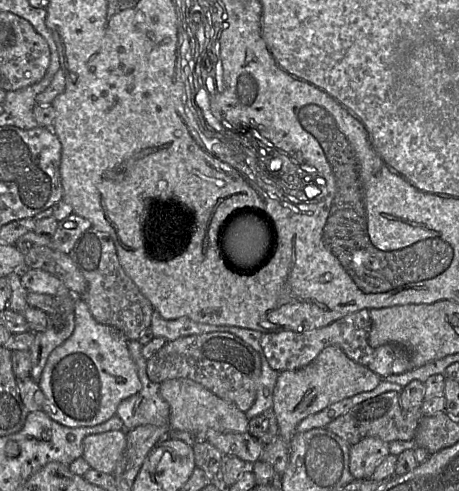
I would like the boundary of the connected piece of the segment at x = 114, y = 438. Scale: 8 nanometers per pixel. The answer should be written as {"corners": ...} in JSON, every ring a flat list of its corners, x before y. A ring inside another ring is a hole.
{"corners":[[124,430,91,435,83,440,82,458,91,469,113,474,126,449,127,434]]}

